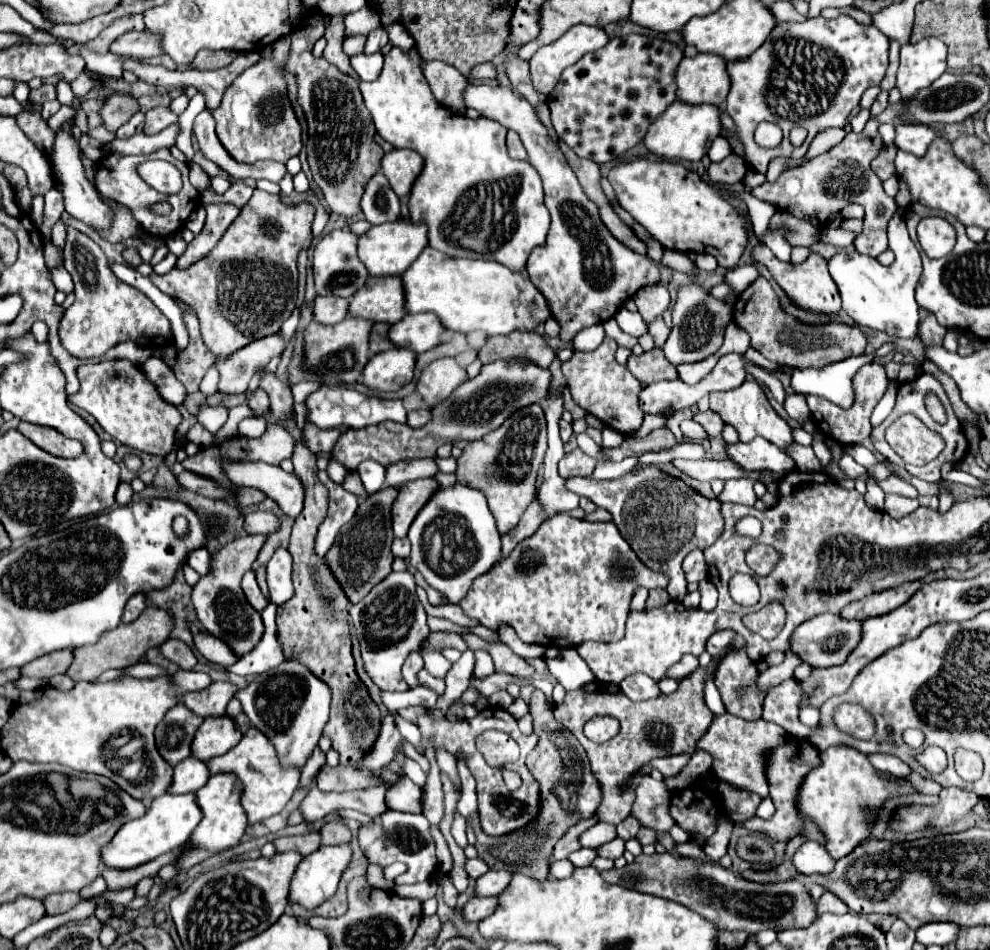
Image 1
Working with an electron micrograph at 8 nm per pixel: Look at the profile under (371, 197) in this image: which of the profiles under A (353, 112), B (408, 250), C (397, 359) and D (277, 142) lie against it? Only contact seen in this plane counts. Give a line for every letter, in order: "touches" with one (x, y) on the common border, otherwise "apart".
A: touches (363, 190)
B: touches (387, 222)
C: apart
D: apart

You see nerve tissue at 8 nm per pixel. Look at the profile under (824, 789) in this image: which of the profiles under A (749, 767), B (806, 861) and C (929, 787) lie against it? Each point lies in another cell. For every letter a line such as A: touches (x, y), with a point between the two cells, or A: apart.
A: apart
B: touches (829, 853)
C: touches (912, 784)

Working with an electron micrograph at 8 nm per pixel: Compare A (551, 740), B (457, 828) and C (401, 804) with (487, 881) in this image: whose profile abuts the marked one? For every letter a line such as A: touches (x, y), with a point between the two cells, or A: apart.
A: touches (504, 869)
B: apart
C: apart

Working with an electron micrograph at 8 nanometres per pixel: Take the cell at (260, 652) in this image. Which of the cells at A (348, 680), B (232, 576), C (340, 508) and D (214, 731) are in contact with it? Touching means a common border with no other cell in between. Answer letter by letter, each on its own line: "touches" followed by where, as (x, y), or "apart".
A: touches (277, 634)
B: touches (260, 638)
C: apart
D: apart

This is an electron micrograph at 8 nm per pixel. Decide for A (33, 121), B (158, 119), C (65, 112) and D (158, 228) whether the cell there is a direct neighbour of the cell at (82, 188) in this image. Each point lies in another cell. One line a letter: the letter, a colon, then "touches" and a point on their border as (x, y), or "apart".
A: touches (52, 144)
B: apart
C: touches (63, 123)
D: touches (97, 190)

